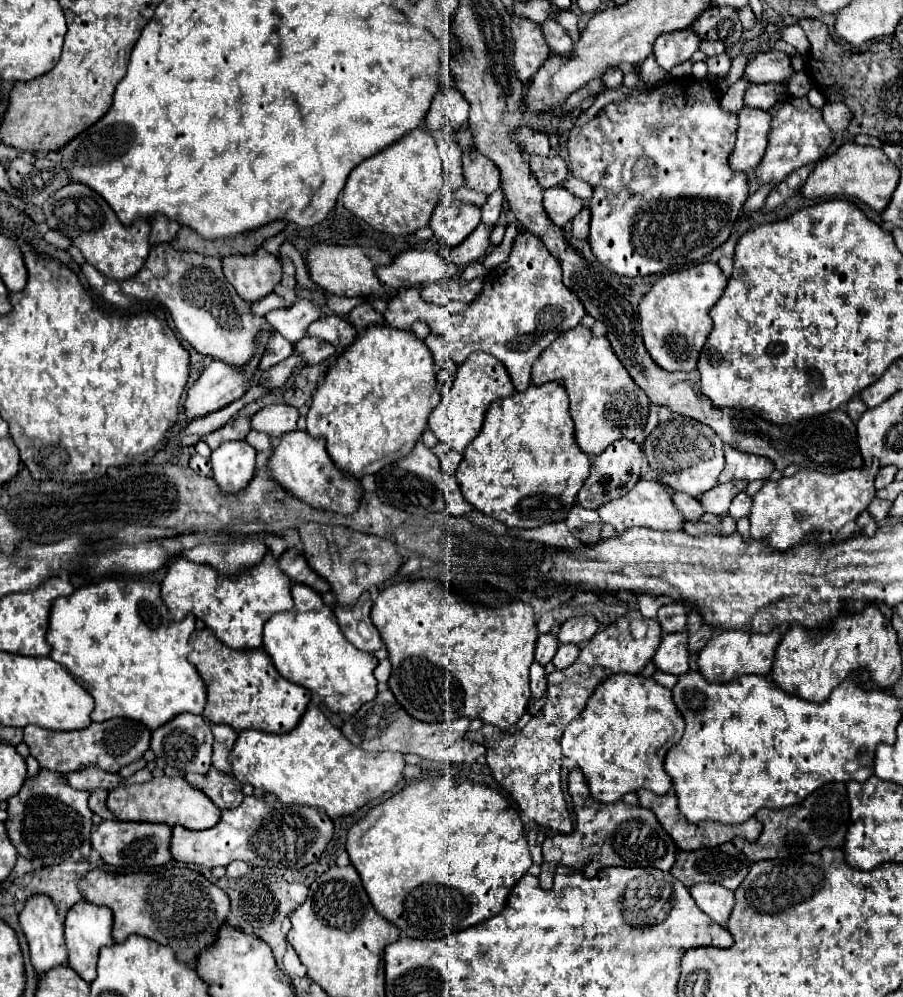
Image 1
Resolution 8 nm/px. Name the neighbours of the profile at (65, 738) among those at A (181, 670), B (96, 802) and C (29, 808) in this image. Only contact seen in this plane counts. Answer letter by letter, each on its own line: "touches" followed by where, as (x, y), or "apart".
A: touches (125, 718)
B: apart
C: touches (53, 771)

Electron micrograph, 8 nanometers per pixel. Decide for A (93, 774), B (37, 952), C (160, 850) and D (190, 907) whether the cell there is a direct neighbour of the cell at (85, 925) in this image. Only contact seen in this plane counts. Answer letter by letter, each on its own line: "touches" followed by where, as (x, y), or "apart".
A: apart
B: touches (65, 942)
C: apart
D: touches (112, 915)

